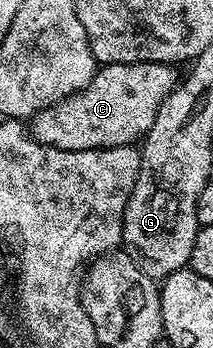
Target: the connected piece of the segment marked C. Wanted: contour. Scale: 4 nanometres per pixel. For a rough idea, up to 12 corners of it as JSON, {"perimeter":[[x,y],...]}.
{"perimeter":[[166,62],[101,65],[30,119],[70,152],[139,143],[178,85]]}

